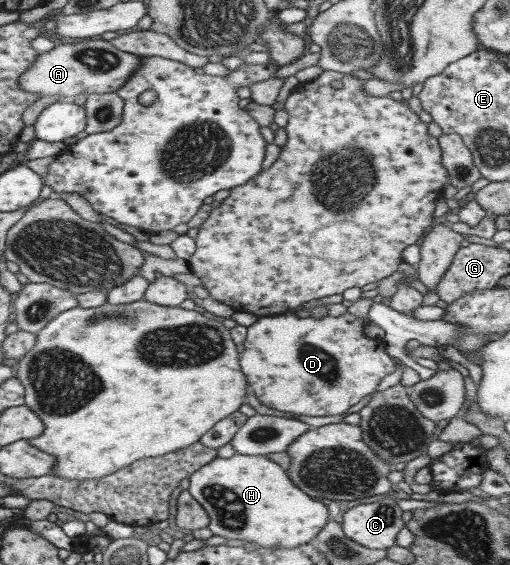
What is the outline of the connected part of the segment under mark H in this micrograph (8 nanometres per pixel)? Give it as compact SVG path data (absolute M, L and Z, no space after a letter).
M234 453L229 458L216 457L208 464L195 470L189 477L187 491L208 515L208 530L212 536L222 536L227 540L245 540L252 546L261 548L295 548L312 542L320 529L327 523L326 505L320 500L310 498L295 484L290 482L278 464L266 459L264 455L244 455Z

